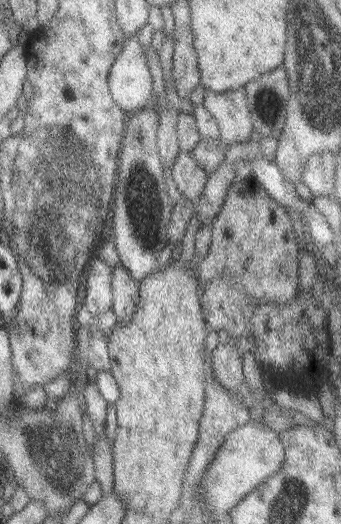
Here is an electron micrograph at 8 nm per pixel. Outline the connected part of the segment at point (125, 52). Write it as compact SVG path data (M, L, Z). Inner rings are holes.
M129 35L124 40L114 61L110 64L107 80L108 90L112 100L127 115L141 111L155 100L153 88L151 88L152 72L149 71L149 67L145 64L147 61L145 54L141 48L141 44L137 41L136 35Z

